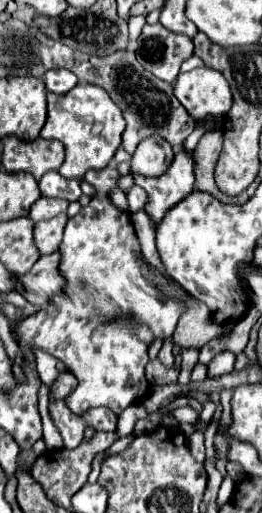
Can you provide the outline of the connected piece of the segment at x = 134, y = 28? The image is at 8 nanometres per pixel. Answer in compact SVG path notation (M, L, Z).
M131 16L129 18L129 40L137 40L139 38L143 24L145 24L145 16Z

